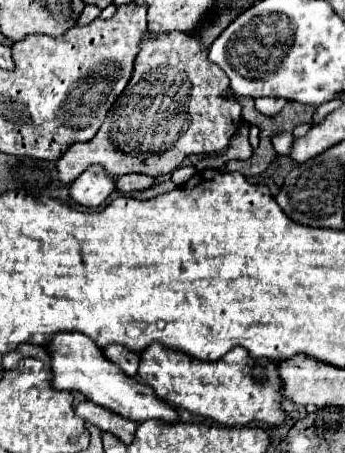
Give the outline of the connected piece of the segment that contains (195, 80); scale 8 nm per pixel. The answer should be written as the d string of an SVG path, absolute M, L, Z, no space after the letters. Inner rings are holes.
M146 31L142 37L142 45L138 51L138 57L134 59L134 73L116 99L116 103L110 107L106 121L98 129L96 137L86 143L72 145L58 161L58 179L62 185L72 183L84 169L90 165L102 165L108 175L120 177L128 173L144 173L150 177L162 177L178 169L178 165L184 161L184 157L194 153L216 153L222 151L236 129L240 127L240 103L236 99L224 99L222 93L228 89L228 77L226 73L208 61L208 49L200 47L200 43L194 37L188 37L186 33L166 33L156 35L154 31Z

